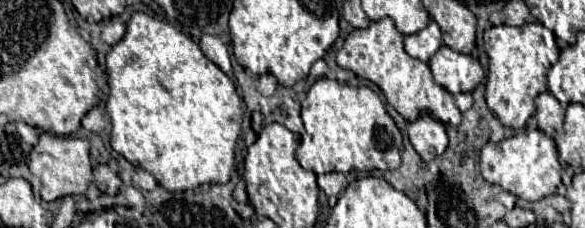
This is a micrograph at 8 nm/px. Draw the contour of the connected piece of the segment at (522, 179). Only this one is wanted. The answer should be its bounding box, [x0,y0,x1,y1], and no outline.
[481,129,562,201]

